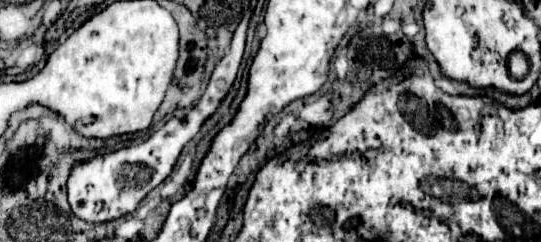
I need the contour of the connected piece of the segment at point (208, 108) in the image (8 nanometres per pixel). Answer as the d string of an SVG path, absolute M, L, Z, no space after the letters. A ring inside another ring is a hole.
M242 17L239 26L233 32L229 52L215 66L205 94L199 98L199 102L189 110L185 118L171 118L165 126L153 132L143 144L127 146L109 154L99 154L99 156L93 156L91 160L77 162L71 168L71 174L67 180L67 194L69 194L69 204L75 216L87 222L107 222L107 220L119 218L127 212L133 212L137 204L145 198L145 194L169 176L183 146L199 132L201 124L215 112L219 102L225 98L225 94L233 86L235 74L239 70L243 50L245 50L249 20L250 18Z

